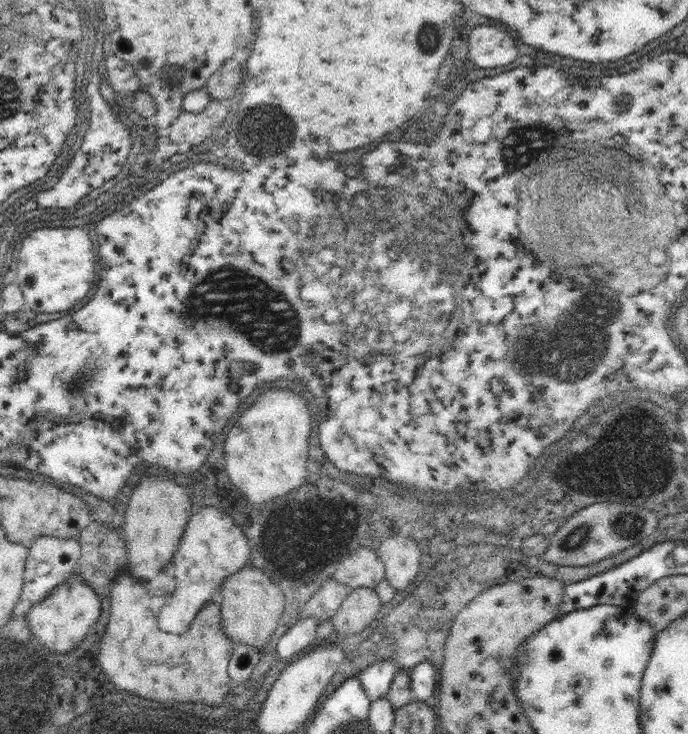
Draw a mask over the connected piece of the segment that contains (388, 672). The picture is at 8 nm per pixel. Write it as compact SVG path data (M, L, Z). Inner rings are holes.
M391 662L371 664L367 670L357 674L359 684L361 684L365 696L371 700L371 704L385 698L395 674L397 674L397 670L395 670L395 664L391 664Z

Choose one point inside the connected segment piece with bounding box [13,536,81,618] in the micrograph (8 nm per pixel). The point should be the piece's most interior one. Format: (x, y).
(50, 562)

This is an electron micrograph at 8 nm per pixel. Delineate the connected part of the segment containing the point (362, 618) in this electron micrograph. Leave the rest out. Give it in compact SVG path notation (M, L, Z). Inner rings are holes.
M369 588L353 590L331 618L335 636L351 638L351 636L363 632L373 622L375 614L379 612L379 608L381 608L379 602L381 600L377 598L377 594Z

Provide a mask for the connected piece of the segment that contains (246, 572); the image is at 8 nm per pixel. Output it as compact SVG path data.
M253 564L243 566L241 572L229 576L221 586L221 630L235 644L245 644L261 650L277 630L279 618L285 608L285 596L261 570Z

